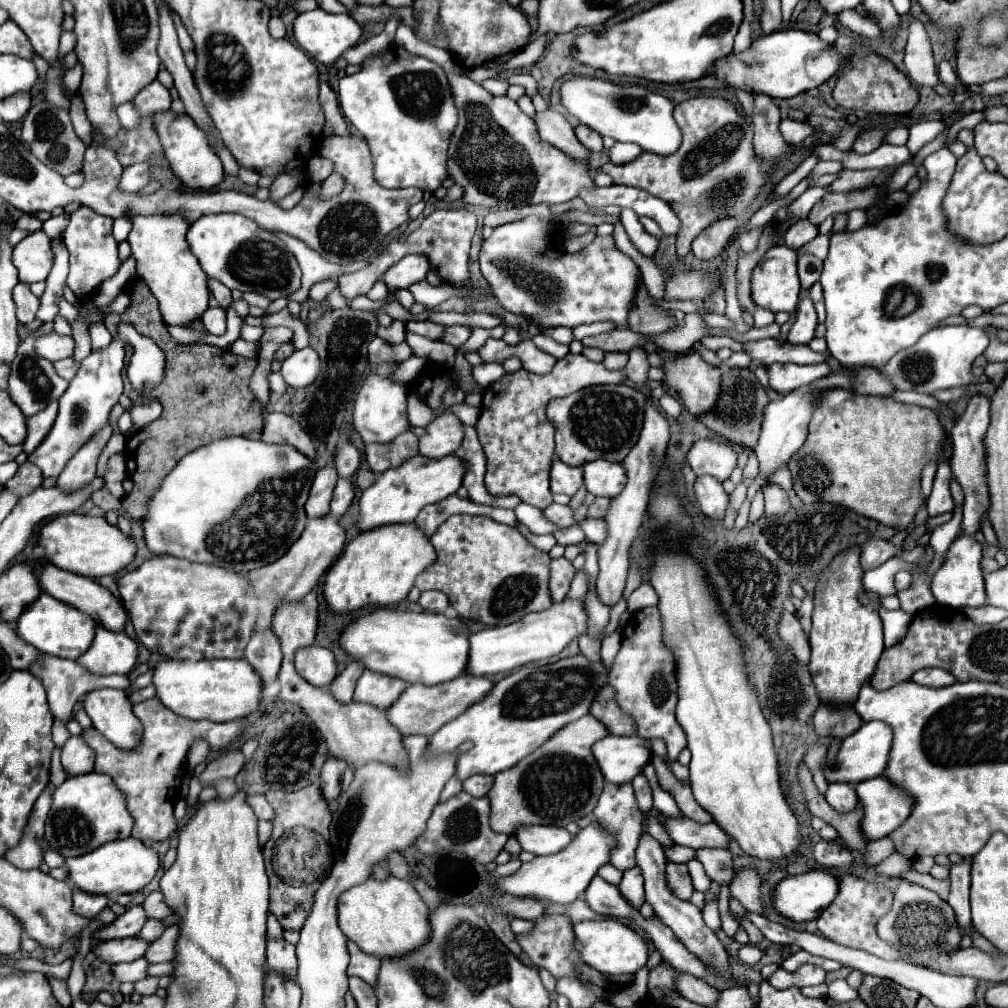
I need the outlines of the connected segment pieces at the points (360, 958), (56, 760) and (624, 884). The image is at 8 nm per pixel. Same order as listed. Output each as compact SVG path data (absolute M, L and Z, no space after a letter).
M349 942L349 954L351 954L351 964L349 964L347 974L355 974L361 980L365 980L369 986L375 986L375 982L379 978L381 960L361 952L355 942Z
M55 747L56 750L53 751L52 753L52 758L51 758L51 768L50 768L50 780L49 788L53 788L53 790L57 790L57 786L67 778L65 776L65 770L63 770L63 766L61 765L61 748Z
M633 866L631 870L625 870L623 880L619 884L619 890L629 900L629 904L633 908L639 908L643 904L645 894L643 894L643 876L641 876L639 866Z

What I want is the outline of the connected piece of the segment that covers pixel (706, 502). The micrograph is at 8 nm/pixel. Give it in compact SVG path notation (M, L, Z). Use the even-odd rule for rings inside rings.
M707 474L697 476L693 490L695 490L697 504L705 516L713 516L713 518L725 516L727 494L725 494L725 490L717 478L707 476Z

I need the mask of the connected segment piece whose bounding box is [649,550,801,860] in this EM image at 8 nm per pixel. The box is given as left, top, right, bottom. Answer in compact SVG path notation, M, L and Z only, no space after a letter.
M659 552L653 560L649 582L659 594L659 612L663 618L665 642L667 646L671 646L677 660L677 722L687 734L689 750L693 756L689 772L695 800L699 802L699 806L703 806L703 810L713 816L721 830L725 830L731 838L739 842L745 854L759 860L781 860L797 854L801 846L801 830L791 806L787 804L779 788L777 752L773 748L771 728L761 714L753 686L747 682L739 642L715 602L711 584L707 582L703 568L683 552Z

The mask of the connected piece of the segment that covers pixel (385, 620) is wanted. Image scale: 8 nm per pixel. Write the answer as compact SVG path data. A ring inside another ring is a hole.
M377 608L371 614L361 616L359 620L349 622L339 634L339 646L363 664L365 670L375 670L379 674L391 674L393 678L403 678L409 684L441 684L463 674L463 666L467 664L469 654L469 630L459 618L447 618L445 614L429 614L429 612L401 612L391 608Z

